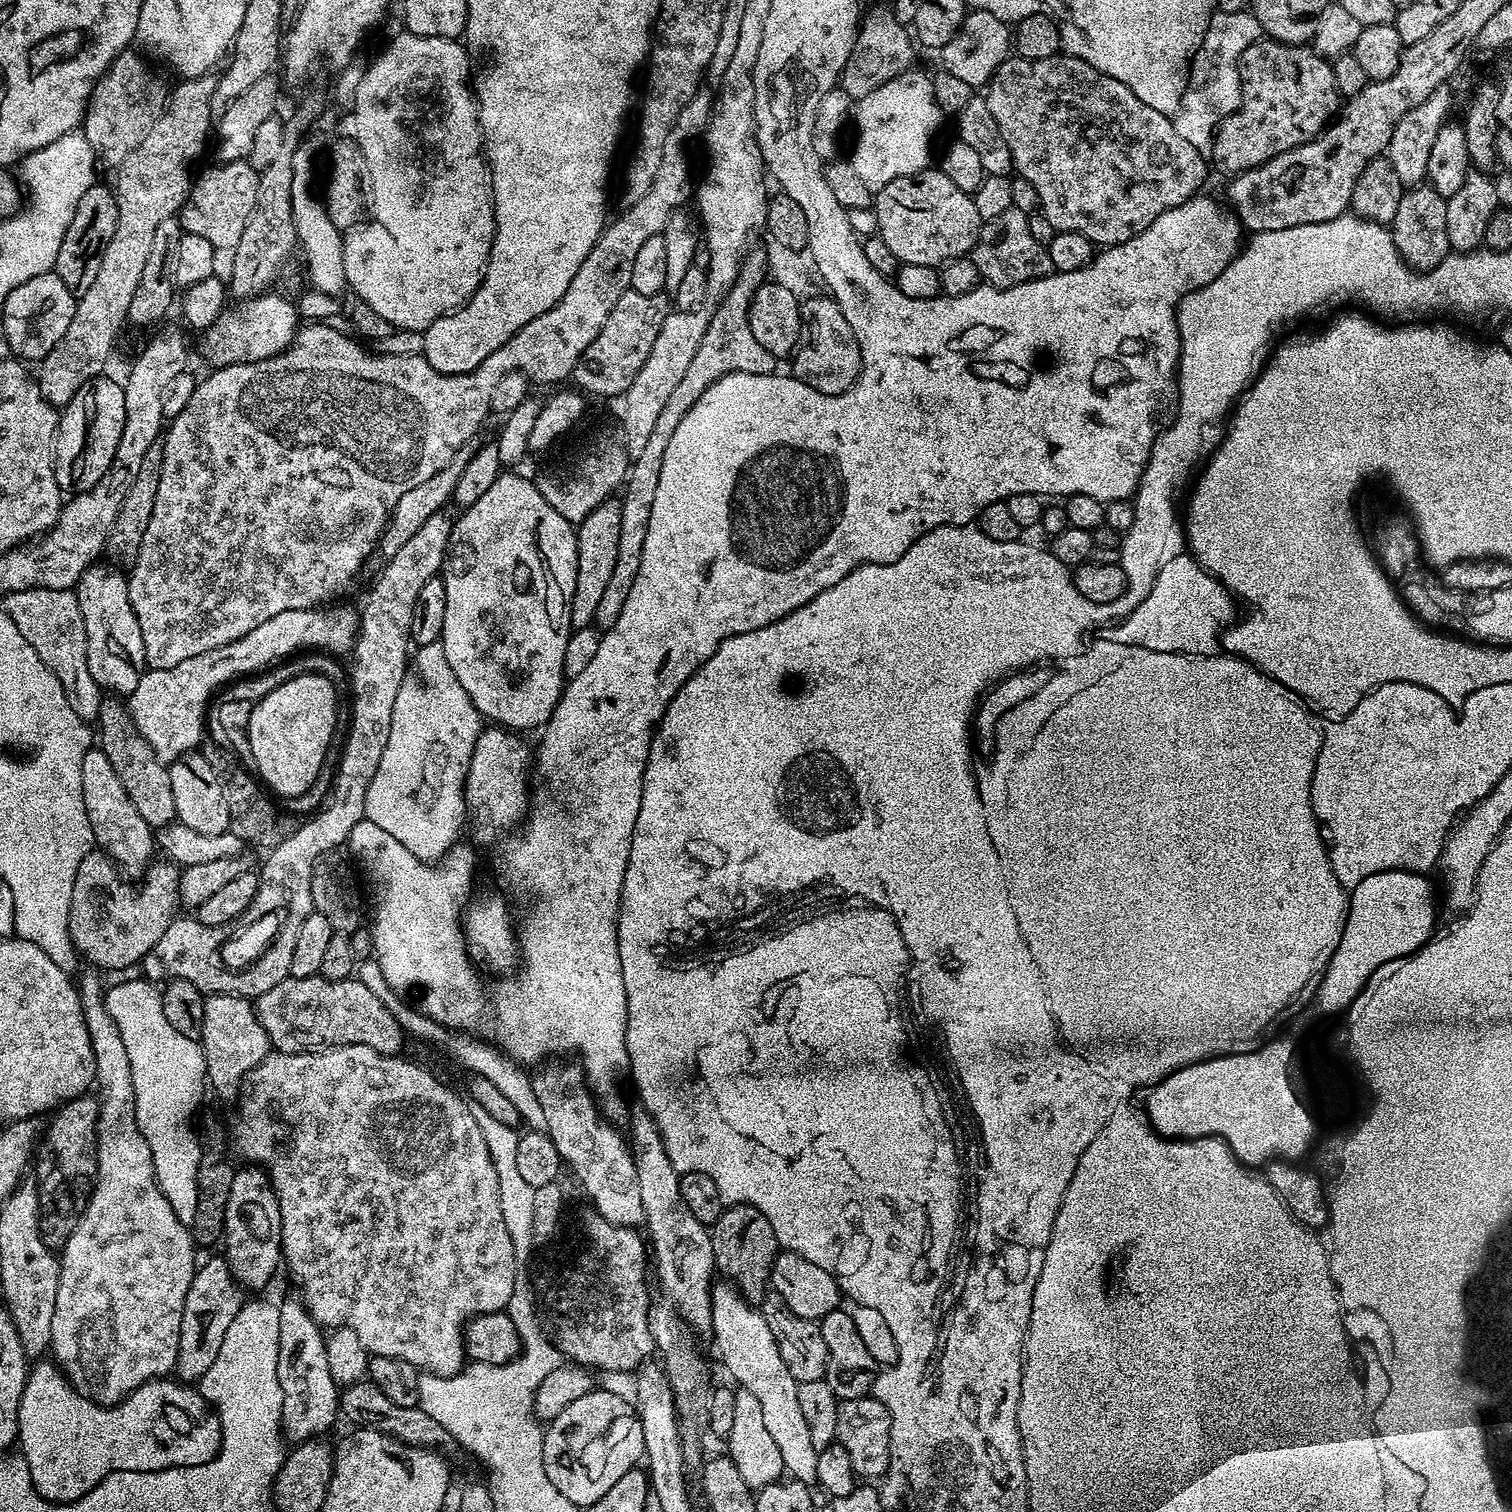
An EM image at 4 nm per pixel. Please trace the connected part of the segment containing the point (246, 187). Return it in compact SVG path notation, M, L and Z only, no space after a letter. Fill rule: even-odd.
M235 160L229 164L216 162L213 165L193 179L192 192L187 204L180 209L178 219L185 232L207 238L217 250L234 250L242 238L242 230L246 230L250 214L254 214L260 172L247 160Z

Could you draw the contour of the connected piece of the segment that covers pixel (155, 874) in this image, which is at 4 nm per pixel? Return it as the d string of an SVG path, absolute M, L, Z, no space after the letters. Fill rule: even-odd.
M93 850L82 858L74 878L68 911L68 938L81 957L103 970L139 965L144 955L166 934L166 926L177 919L178 885L181 869L175 863L153 863L143 877L140 892L131 888L108 853Z

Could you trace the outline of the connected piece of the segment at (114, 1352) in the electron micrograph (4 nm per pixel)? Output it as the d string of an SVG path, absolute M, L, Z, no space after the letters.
M84 976L78 980L80 1005L84 1011L86 1030L90 1034L90 1042L96 1059L96 1078L94 1081L94 1095L98 1102L98 1122L96 1123L96 1175L92 1186L92 1194L87 1197L84 1210L76 1222L75 1228L67 1233L68 1241L64 1244L64 1253L59 1253L60 1277L58 1280L58 1292L54 1298L54 1316L50 1326L52 1343L50 1356L57 1368L86 1398L90 1398L95 1404L116 1404L123 1400L128 1393L142 1386L147 1380L164 1378L175 1369L178 1358L178 1330L182 1326L182 1306L186 1302L186 1290L190 1290L190 1282L194 1278L198 1267L196 1260L197 1245L190 1231L189 1225L182 1223L178 1214L170 1206L170 1202L162 1194L162 1190L156 1181L154 1174L154 1162L150 1154L150 1146L146 1146L146 1138L138 1130L136 1121L136 1107L134 1106L134 1078L130 1074L130 1054L126 1054L126 1045L122 1042L122 1036L118 1034L116 1023L106 1010L104 1005L105 989L100 988L100 980L96 976Z

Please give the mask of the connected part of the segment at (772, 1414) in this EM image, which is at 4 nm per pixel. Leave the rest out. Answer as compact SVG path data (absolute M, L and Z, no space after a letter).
M716 1282L712 1285L712 1330L710 1339L716 1343L716 1352L724 1363L724 1368L737 1381L739 1387L750 1390L754 1398L758 1398L762 1409L762 1419L768 1433L774 1437L774 1443L782 1453L785 1473L793 1480L800 1480L809 1486L816 1484L816 1470L818 1468L818 1449L814 1442L810 1442L810 1426L802 1409L798 1406L797 1381L786 1370L786 1362L782 1362L782 1354L778 1354L778 1342L774 1342L774 1334L768 1325L768 1317L759 1307L753 1306L745 1300L739 1288L731 1282Z

